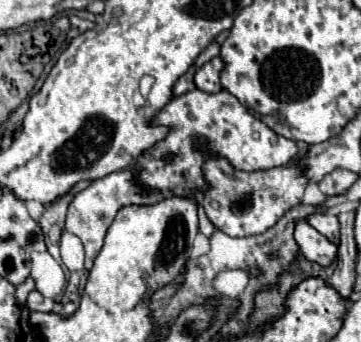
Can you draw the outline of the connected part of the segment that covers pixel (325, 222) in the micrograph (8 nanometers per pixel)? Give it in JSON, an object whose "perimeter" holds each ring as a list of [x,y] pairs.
{"perimeter":[[[313,213],[307,217],[309,225],[313,225],[321,235],[329,237],[329,241],[337,243],[339,241],[339,219],[335,215],[327,213]]]}

